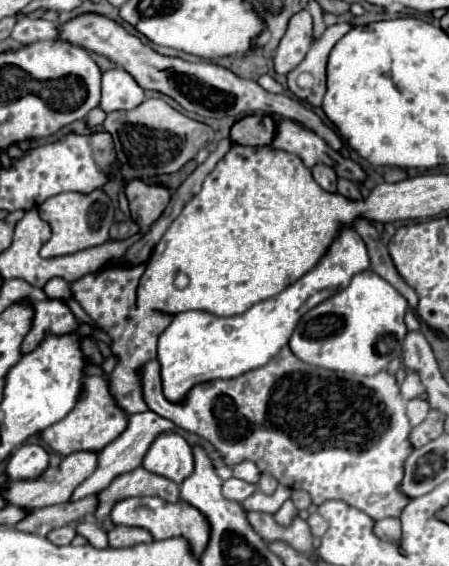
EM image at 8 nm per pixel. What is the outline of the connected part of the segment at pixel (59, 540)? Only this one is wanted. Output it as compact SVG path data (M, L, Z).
M62 526L62 528L56 528L56 530L52 530L46 538L52 542L52 544L56 544L56 546L62 546L62 544L70 544L72 540L74 540L74 536L76 536L76 528L74 526Z

